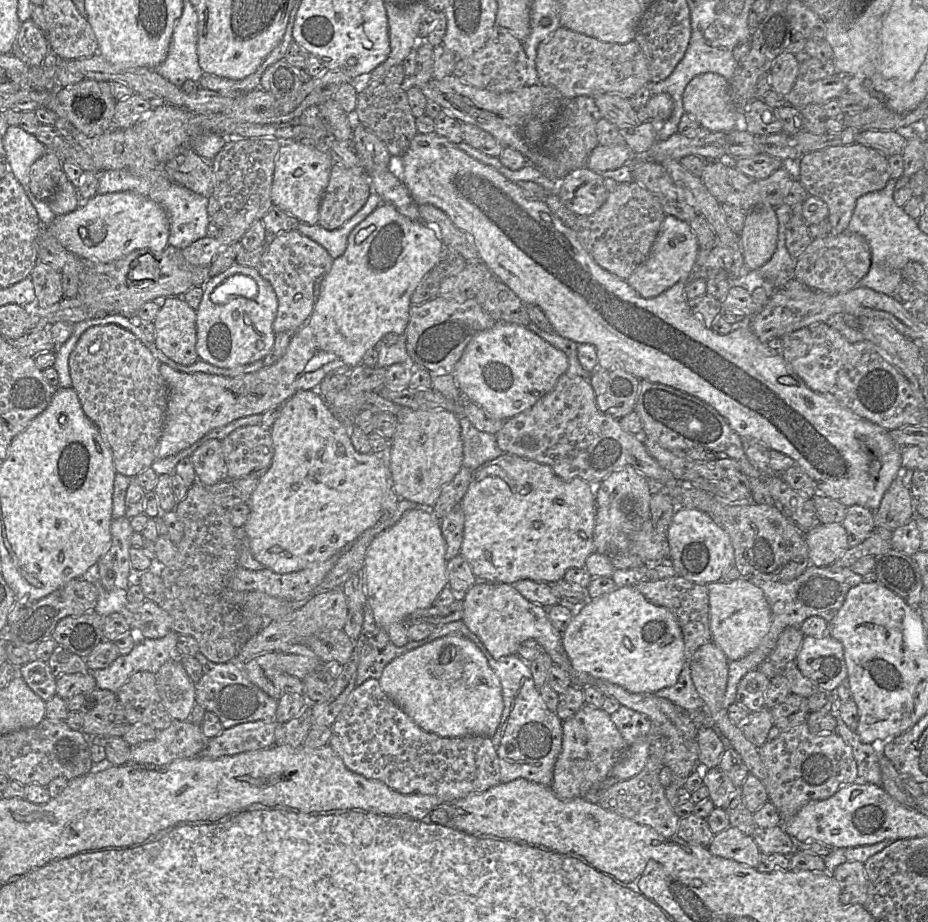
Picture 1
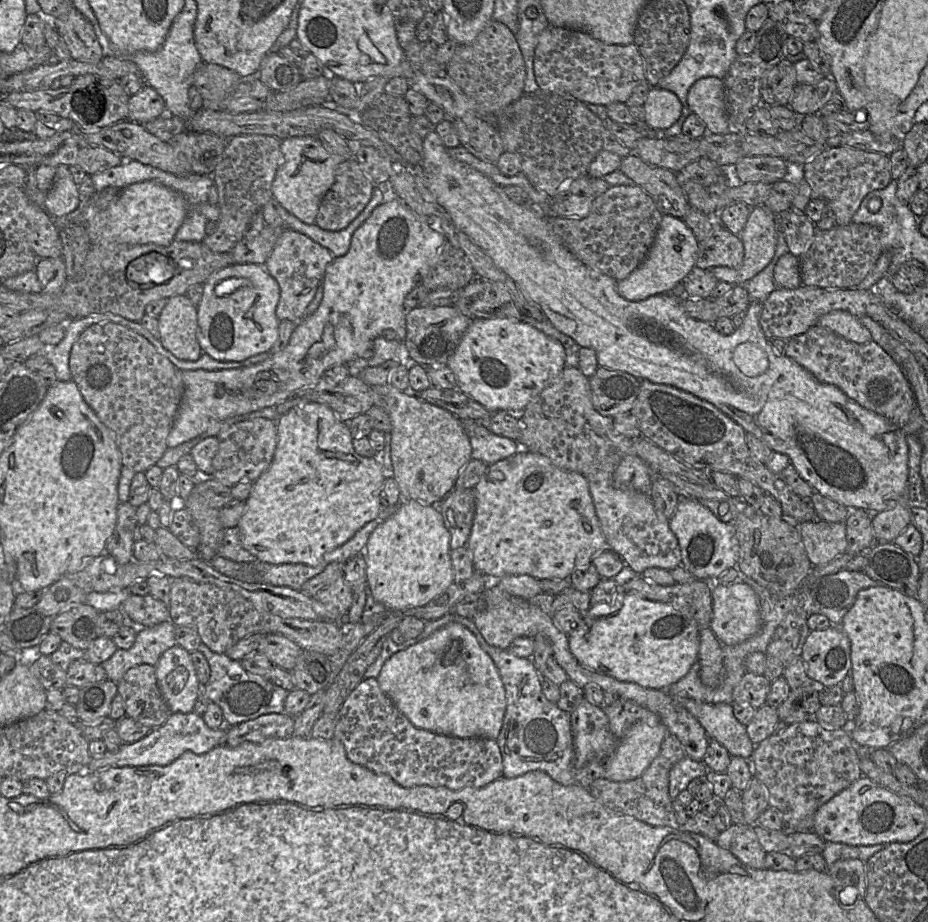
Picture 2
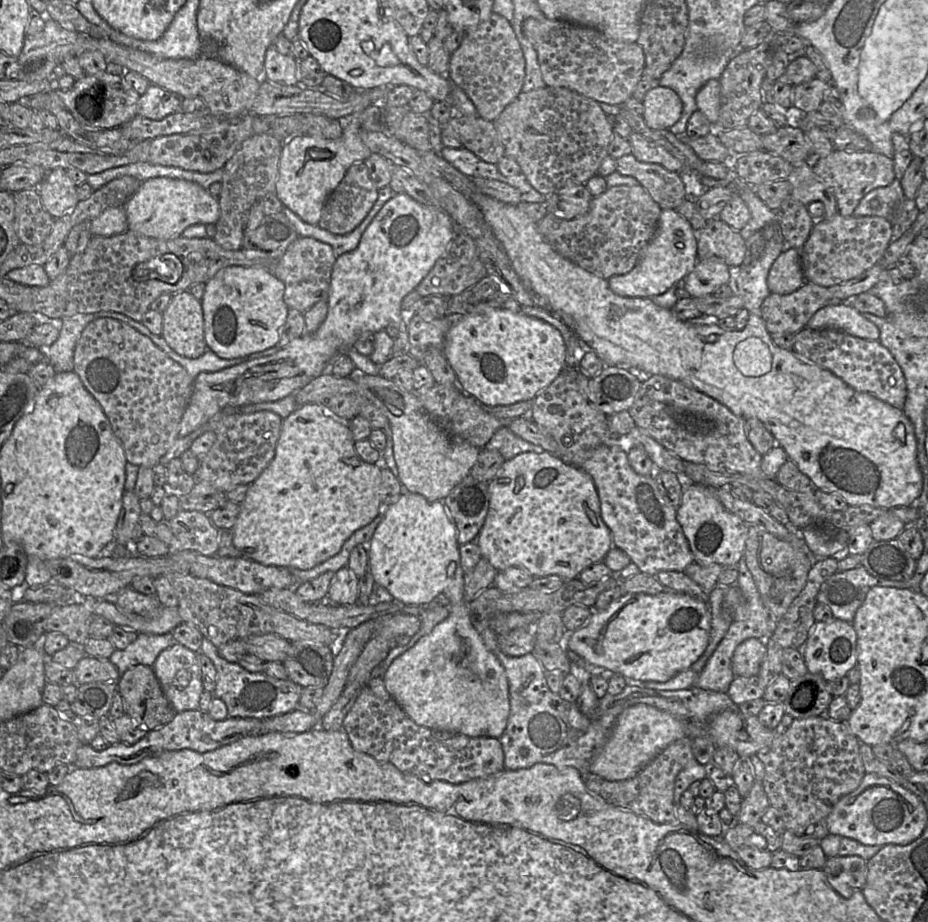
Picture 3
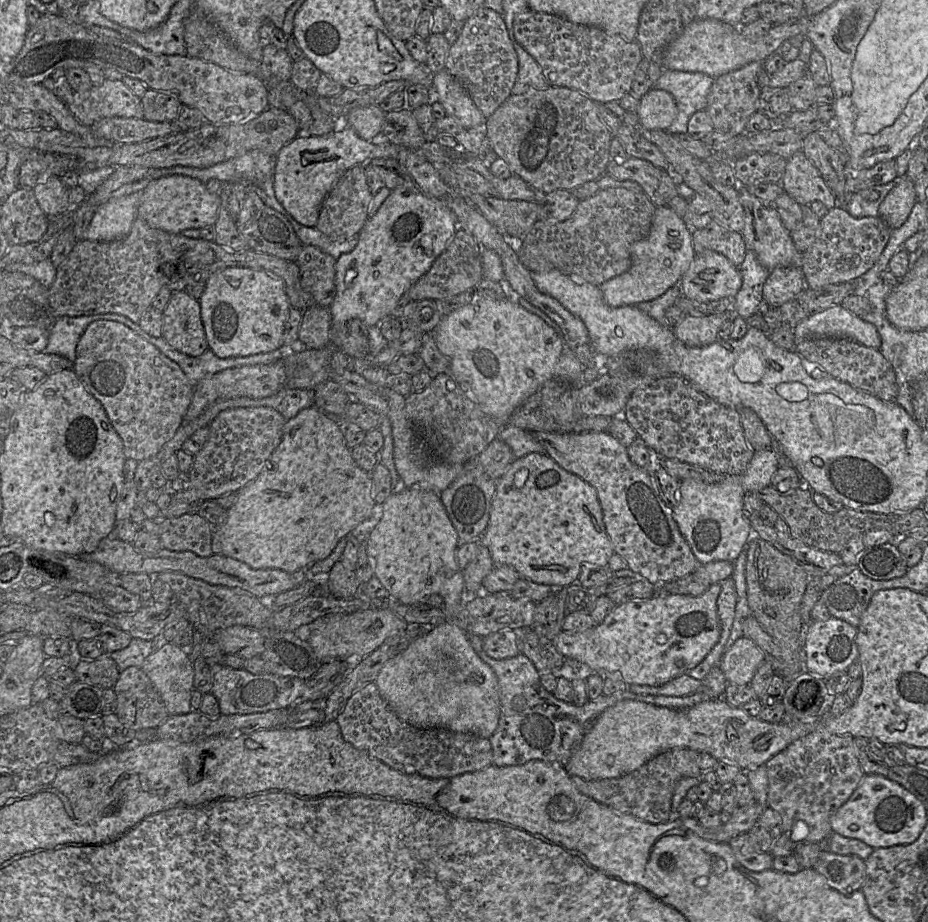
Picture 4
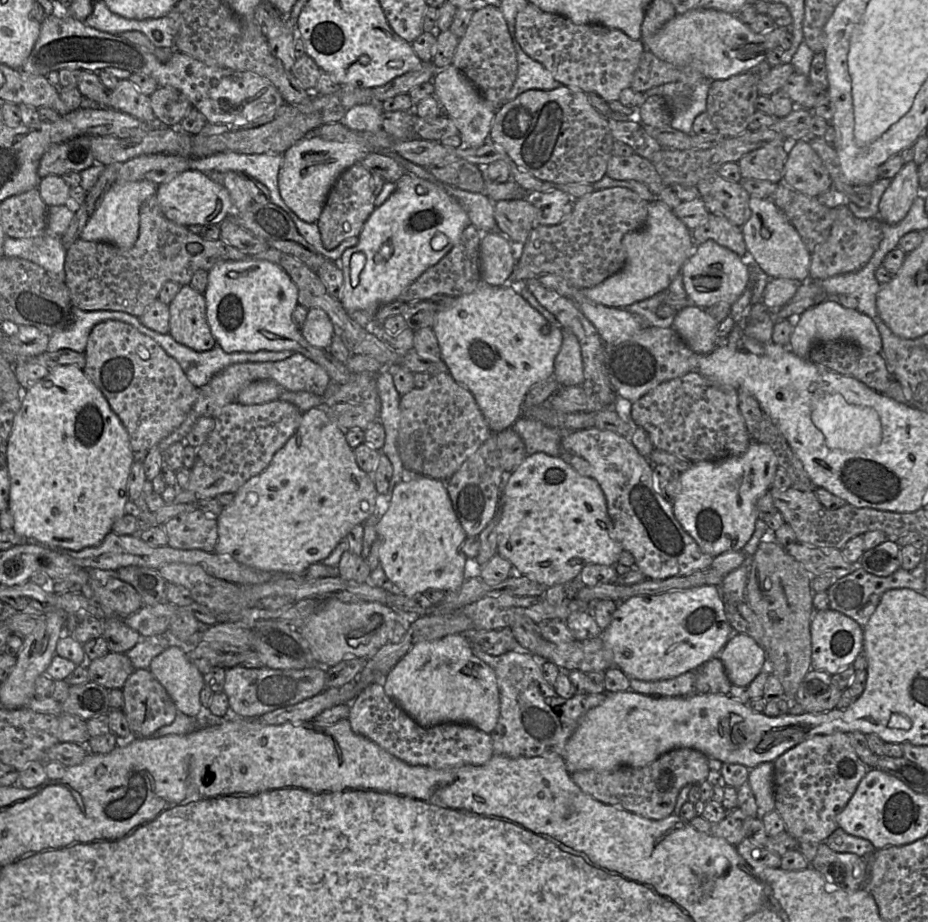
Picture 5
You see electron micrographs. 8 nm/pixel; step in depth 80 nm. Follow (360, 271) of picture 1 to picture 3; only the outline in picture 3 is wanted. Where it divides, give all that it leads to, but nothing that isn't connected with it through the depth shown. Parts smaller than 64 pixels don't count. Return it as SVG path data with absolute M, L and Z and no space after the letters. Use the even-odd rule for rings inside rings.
M395 194L383 205L363 232L357 248L335 260L327 300L327 317L318 330L313 334L303 334L295 338L286 347L272 355L216 372L199 373L193 381L193 391L181 418L178 437L192 433L225 407L274 402L295 394L323 374L327 365L338 353L353 348L353 344L363 332L374 334L389 325L395 326L399 329L399 334L394 340L392 356L408 354L407 320L401 310L402 300L427 276L436 261L446 251L453 237L454 224L440 209L422 205L407 194Z

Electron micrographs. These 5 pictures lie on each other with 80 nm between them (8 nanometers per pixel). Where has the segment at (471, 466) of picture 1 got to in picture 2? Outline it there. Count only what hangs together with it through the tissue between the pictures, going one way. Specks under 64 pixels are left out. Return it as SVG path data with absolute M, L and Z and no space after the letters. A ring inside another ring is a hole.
M463 421L472 447L472 459L491 465L518 452L517 441L490 432L480 421Z

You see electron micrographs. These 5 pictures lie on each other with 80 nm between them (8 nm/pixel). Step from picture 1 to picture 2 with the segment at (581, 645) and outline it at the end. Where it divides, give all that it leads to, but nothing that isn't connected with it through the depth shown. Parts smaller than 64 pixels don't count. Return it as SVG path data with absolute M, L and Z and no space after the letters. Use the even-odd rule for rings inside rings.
M620 590L609 602L591 606L583 613L577 628L568 635L568 644L571 653L583 667L618 681L660 690L678 682L697 662L700 639L697 624L686 611Z

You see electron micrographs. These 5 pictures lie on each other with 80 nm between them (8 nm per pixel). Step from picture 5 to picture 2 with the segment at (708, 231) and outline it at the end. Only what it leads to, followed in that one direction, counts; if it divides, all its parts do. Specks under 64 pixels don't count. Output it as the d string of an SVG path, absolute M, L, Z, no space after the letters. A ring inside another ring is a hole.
M719 221L715 222L711 235L698 243L696 267L700 269L717 266L738 269L743 259L744 246L740 236L730 232Z

